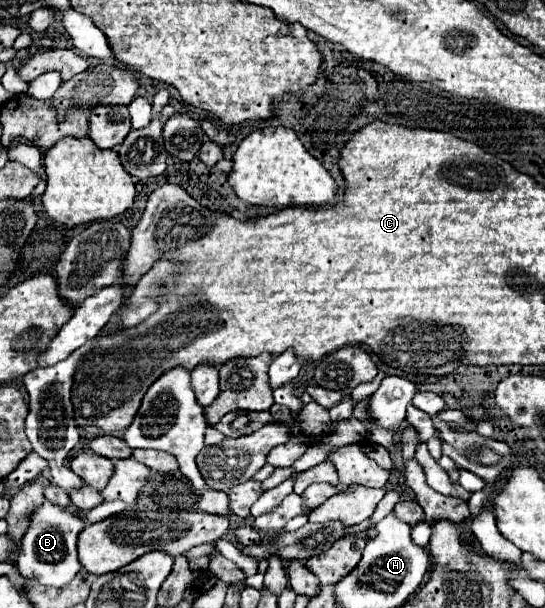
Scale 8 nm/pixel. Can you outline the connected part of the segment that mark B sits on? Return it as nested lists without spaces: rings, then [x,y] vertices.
[[[43,501],[37,509],[33,509],[29,517],[29,527],[21,539],[21,549],[17,557],[19,573],[25,579],[35,579],[51,587],[67,585],[81,569],[81,563],[77,559],[77,537],[83,531],[83,527],[85,521],[81,517],[51,501]]]

